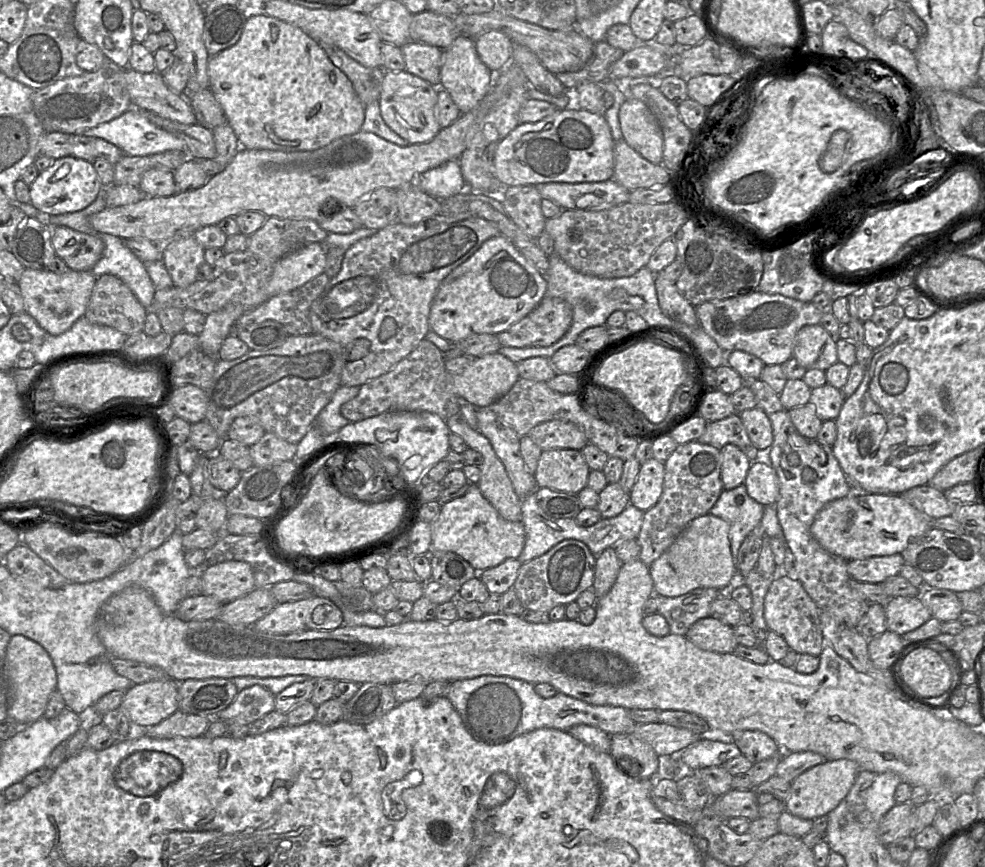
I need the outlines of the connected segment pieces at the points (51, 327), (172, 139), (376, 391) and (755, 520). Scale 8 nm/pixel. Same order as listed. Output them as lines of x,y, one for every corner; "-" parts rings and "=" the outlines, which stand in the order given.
25,268
17,284
24,300
25,312
47,333
57,336
84,316
96,280
92,271
69,270
64,274
57,274
47,269
=
130,108
121,116
109,122
105,122
96,127
85,130
83,135
90,138
104,139
120,148
124,155
127,156
149,156
171,150
186,149
186,144
183,140
155,126
145,116
144,112
149,111
=
425,338
390,371
362,386
358,394
341,406
341,414
349,422
358,422
385,412
430,412
445,421
460,414
462,402
449,391
449,373
445,367
444,353
=
743,484
724,489
708,514
721,518
729,525
731,555
736,563
738,550
746,536
760,524
764,506
752,499

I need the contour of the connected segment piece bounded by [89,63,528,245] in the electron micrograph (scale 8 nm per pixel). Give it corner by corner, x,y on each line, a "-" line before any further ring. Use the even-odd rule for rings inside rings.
509,63
504,69
495,73
489,91
475,108
461,114
449,126
441,128
437,135
426,143
400,147
373,133
359,131
334,140
330,144
313,151
284,152
240,148
232,161
219,174
210,177
201,188
187,192
177,192
169,197
146,197
134,204
106,208
92,215
89,222
99,233
114,235
124,240
145,238
154,244
164,245
169,241
194,235
198,229
204,226
217,225
226,217
235,217
246,211
259,211
267,218
327,220
346,208
353,208
360,200
376,189
397,189
407,183
416,183
416,179
421,173
439,167
451,160
458,160
475,135
481,121
493,109
504,104
516,86
525,86
528,91
528,79
519,66
-
329,200
338,202
324,206

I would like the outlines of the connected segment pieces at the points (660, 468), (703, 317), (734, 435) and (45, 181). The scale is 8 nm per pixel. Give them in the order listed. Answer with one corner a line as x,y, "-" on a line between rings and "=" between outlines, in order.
651,458
640,465
637,479
630,491
630,503
643,512
652,508
663,492
664,463
=
758,290
727,299
712,299
695,310
699,326
726,353
741,350
758,357
765,365
781,365
793,357
797,332
805,325
820,324
823,315
823,310
812,302
=
733,413
721,420
708,422
697,441
718,449
726,444
734,444
746,454
751,462
763,458
763,453
749,439
739,413
=
65,156
54,160
29,186
30,203
50,216
74,213
86,209
103,189
92,161

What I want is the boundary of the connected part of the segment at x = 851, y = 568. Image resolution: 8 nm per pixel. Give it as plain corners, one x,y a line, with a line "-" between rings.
896,553
848,561
847,571
856,581
880,584
889,577
899,575
904,564
902,554

